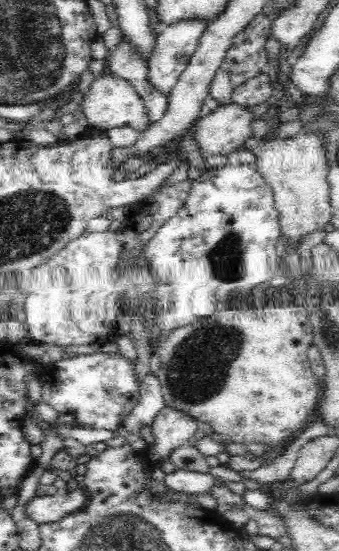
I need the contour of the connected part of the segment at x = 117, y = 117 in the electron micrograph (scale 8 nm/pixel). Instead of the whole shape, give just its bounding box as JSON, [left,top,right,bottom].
[81,71,145,132]

